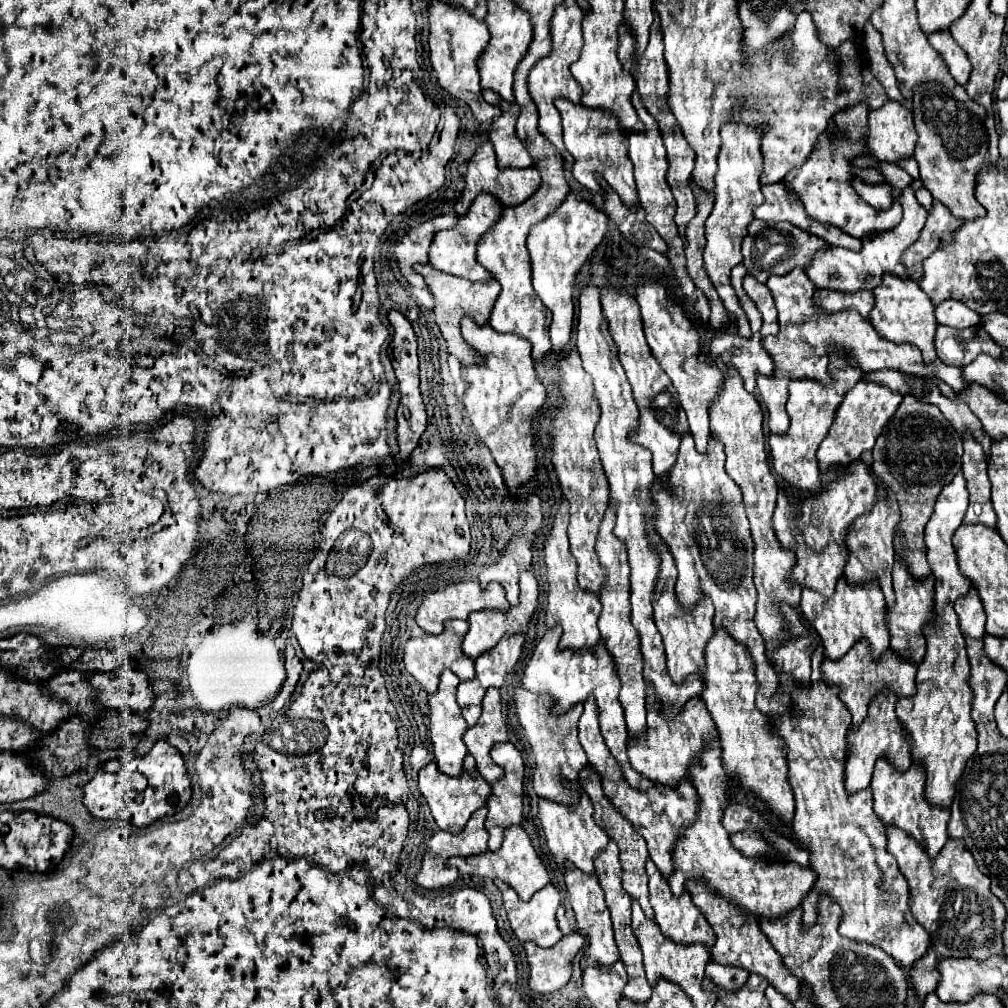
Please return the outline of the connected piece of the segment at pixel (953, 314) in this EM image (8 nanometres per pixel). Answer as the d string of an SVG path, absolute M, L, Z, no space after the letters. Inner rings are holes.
M944 301L936 307L936 319L940 325L950 325L956 329L964 329L964 327L972 327L976 323L980 323L980 315L974 313L972 309L968 309L962 301Z

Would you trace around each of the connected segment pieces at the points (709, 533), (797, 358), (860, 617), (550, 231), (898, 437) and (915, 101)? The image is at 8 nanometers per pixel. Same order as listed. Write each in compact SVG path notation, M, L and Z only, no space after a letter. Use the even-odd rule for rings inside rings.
M682 435L680 451L674 467L670 469L666 479L656 477L652 483L652 497L656 501L654 527L662 537L666 547L670 549L676 569L676 595L684 609L692 609L700 597L710 597L716 615L716 627L728 627L730 635L744 643L755 661L757 680L760 683L756 705L764 715L772 715L772 711L784 711L788 699L784 695L776 695L780 689L779 677L764 653L764 639L760 637L754 625L756 613L756 587L752 583L752 533L750 523L744 511L742 493L738 485L724 471L724 447L712 435L708 441L708 451L698 453L694 447L692 435ZM664 483L668 483L668 491L664 491Z
M796 267L786 275L772 275L766 287L770 289L774 305L778 311L780 333L776 337L764 337L762 343L766 351L774 359L774 377L760 377L758 389L764 407L768 409L768 427L772 433L786 433L790 427L790 419L786 413L788 401L788 381L790 379L816 379L820 383L828 383L828 345L830 347L850 347L848 357L858 365L864 373L880 371L880 369L896 369L914 377L928 377L928 367L922 361L920 349L910 343L888 343L888 339L880 339L876 329L864 319L858 311L838 311L826 313L822 307L816 307L812 295L818 291L816 285L808 279L804 269Z
M842 577L836 583L836 591L832 599L824 599L824 595L816 595L816 591L802 591L802 609L806 621L818 631L824 647L824 655L828 659L840 659L848 653L848 649L860 641L866 639L872 647L872 655L878 657L888 649L888 627L886 627L886 601L876 587L876 583L868 583L868 587L848 587L848 581Z
M570 193L564 203L548 215L548 219L536 223L528 233L526 247L532 261L534 273L534 291L542 299L542 303L552 311L554 319L550 325L552 347L560 351L572 335L572 319L574 319L574 279L580 267L586 263L590 253L602 241L608 229L608 217L604 211L596 209L592 203L582 197Z
M906 395L896 415L884 425L880 439L872 449L872 471L880 477L888 491L896 495L900 507L900 521L896 527L896 551L906 559L912 575L926 577L932 573L926 559L924 527L932 515L936 497L962 469L962 439L954 427L944 419L940 409Z
M918 83L912 89L912 113L918 143L914 159L920 167L922 185L934 199L942 201L954 217L972 221L984 215L984 207L974 197L976 173L988 161L988 133L984 127L986 109L974 103L962 85L944 87L942 83Z

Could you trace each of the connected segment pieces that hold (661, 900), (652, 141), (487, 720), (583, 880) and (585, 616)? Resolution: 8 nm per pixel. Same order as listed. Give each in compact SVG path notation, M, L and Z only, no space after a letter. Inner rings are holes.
M652 859L646 861L646 873L648 873L648 883L650 883L650 905L654 909L654 919L660 925L660 931L676 941L676 943L704 943L708 949L712 949L714 945L714 931L710 927L710 923L704 919L704 913L692 903L692 897L688 891L684 891L684 895L680 895L680 899L674 899L668 881L660 875L660 871L656 871L656 865L652 863Z
M636 91L632 93L632 103L634 109L638 111L640 121L644 123L644 131L642 133L630 133L630 149L628 155L634 163L634 181L636 181L636 191L638 191L638 199L642 209L646 211L646 221L650 225L656 227L656 231L662 235L664 241L678 237L678 229L674 223L674 213L676 213L676 201L672 197L672 191L666 183L666 171L668 171L668 159L666 159L666 151L664 151L664 143L660 139L660 129L656 127L656 119L652 119L652 115L648 115L648 111L644 111L644 105L640 103L640 95L636 95Z
M488 689L482 701L482 715L474 727L468 727L464 733L464 743L474 755L480 775L492 783L492 779L500 779L504 775L504 769L492 763L490 749L494 743L508 741L506 733L506 721L502 717L502 705L500 705L500 693L498 689Z
M566 867L564 869L564 881L566 881L566 889L568 889L572 909L576 913L578 933L584 935L584 939L586 939L586 949L582 951L582 957L580 957L582 969L594 967L594 965L610 967L612 963L618 961L618 947L616 947L616 941L614 941L610 913L608 913L608 907L604 903L604 893L602 893L596 877L588 875L588 873L582 873L576 867Z
M562 499L556 519L552 523L550 533L544 541L544 563L546 563L546 577L548 577L548 609L546 609L546 625L560 625L564 629L560 639L560 649L582 649L592 647L600 639L598 631L598 615L600 615L600 601L590 591L578 587L576 581L576 559L568 547L568 501Z

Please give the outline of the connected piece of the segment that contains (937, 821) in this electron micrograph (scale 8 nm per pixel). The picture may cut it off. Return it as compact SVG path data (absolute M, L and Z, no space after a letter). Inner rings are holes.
M878 759L876 771L872 777L872 793L874 793L874 811L884 821L884 825L896 825L910 833L918 843L926 845L928 855L936 855L944 843L948 841L948 807L932 807L924 799L924 767L910 765L910 771L896 771L888 759Z

